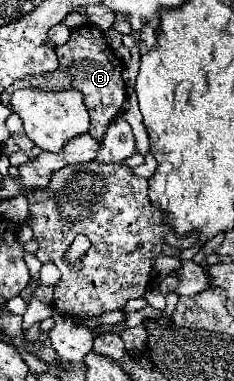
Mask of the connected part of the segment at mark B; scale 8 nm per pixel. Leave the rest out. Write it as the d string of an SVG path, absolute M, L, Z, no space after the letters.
M91 24L73 28L69 42L63 46L55 46L55 54L59 58L59 68L45 74L45 90L49 92L59 92L69 88L81 90L83 102L91 116L89 134L93 134L93 138L101 142L107 126L111 124L111 120L125 102L125 84L121 80L123 62L113 54L111 46L105 40L105 34Z

